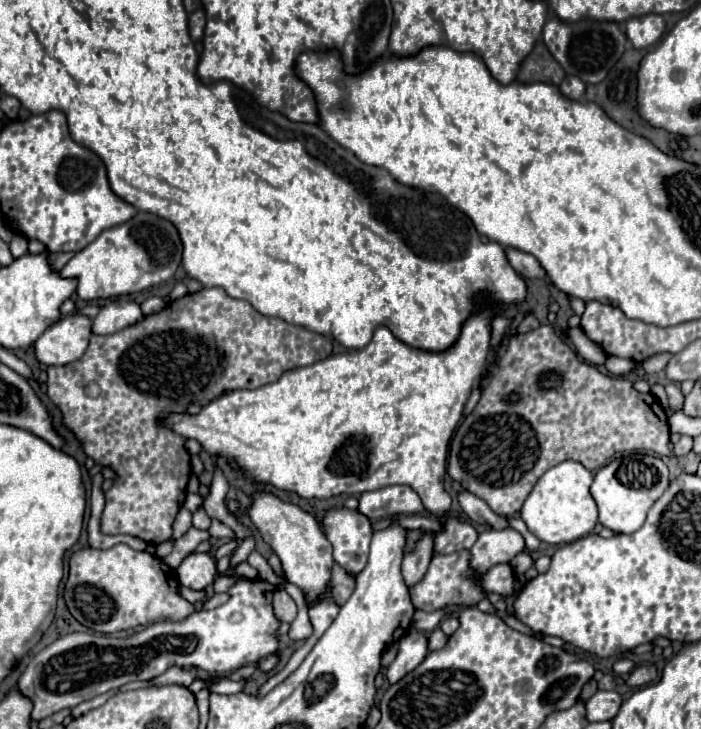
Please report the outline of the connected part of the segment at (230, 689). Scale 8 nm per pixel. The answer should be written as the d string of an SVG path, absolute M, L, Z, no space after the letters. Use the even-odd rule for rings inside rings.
M222 679L220 683L216 685L210 685L210 691L212 693L220 693L220 695L234 695L234 693L242 693L246 689L246 681L228 681L228 679Z

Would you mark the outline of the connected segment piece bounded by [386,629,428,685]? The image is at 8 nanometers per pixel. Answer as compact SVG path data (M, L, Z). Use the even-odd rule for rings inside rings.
M410 629L400 639L398 655L386 669L388 683L390 685L396 683L404 675L408 675L412 669L416 669L422 663L422 659L426 657L426 653L428 653L428 639L426 639L426 635L422 635L418 629Z

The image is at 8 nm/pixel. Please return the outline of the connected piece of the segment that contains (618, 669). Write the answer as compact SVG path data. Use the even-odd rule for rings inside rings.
M621 657L616 660L613 665L613 672L617 675L624 675L630 673L635 668L632 660L626 657Z

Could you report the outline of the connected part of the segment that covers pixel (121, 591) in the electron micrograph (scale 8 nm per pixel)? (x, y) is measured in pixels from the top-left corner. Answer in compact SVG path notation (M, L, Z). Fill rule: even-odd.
M128 545L112 549L80 549L70 557L70 571L64 585L64 601L72 617L98 633L120 633L144 627L152 621L186 619L194 605L178 595L178 579L160 557L134 551Z

